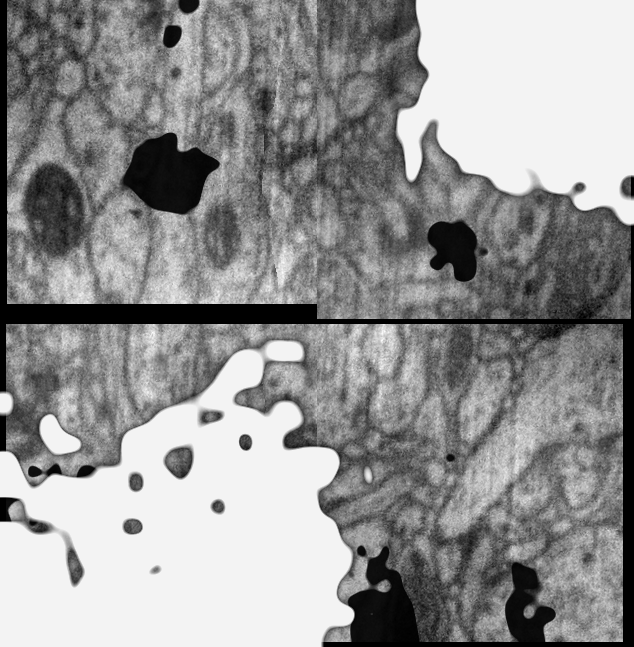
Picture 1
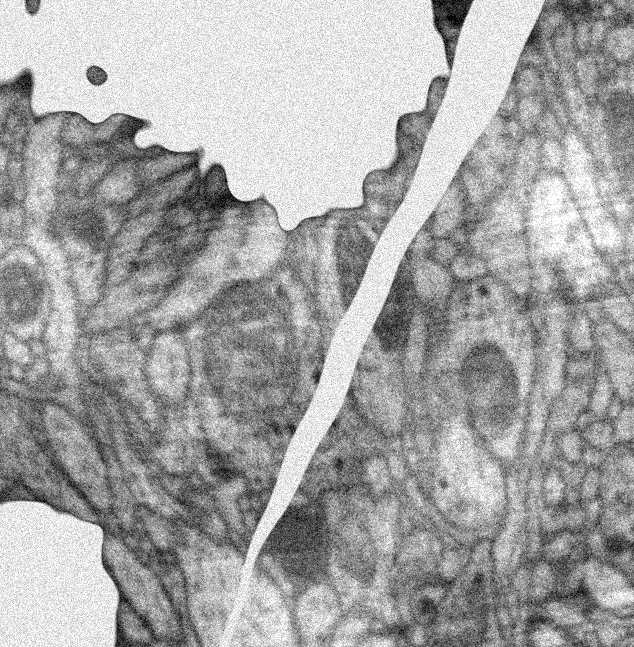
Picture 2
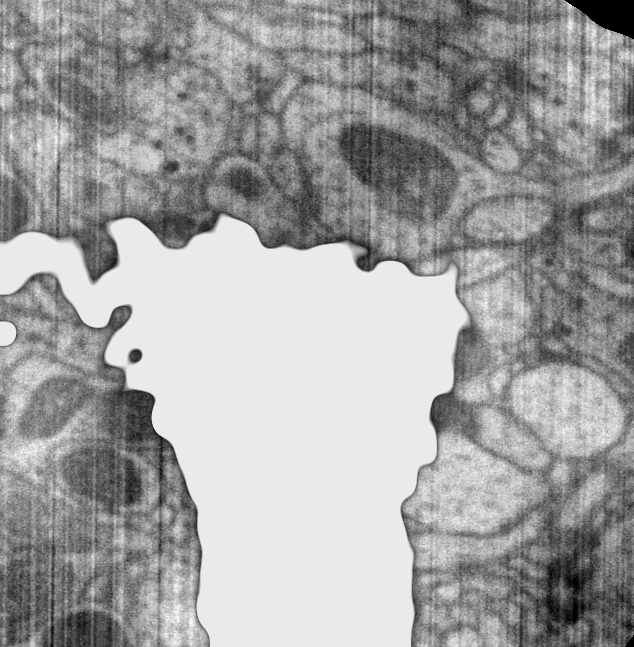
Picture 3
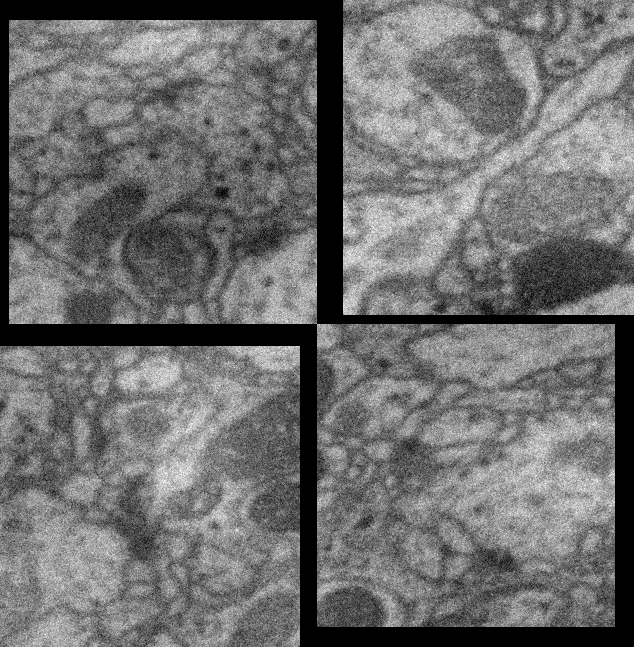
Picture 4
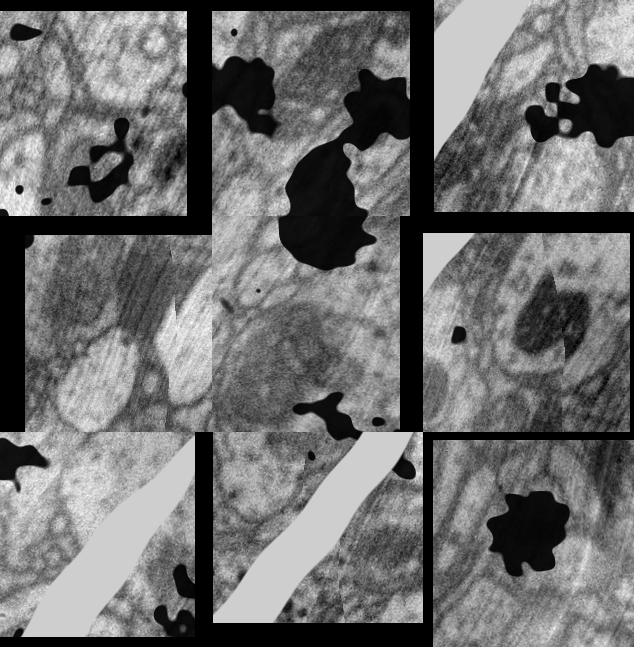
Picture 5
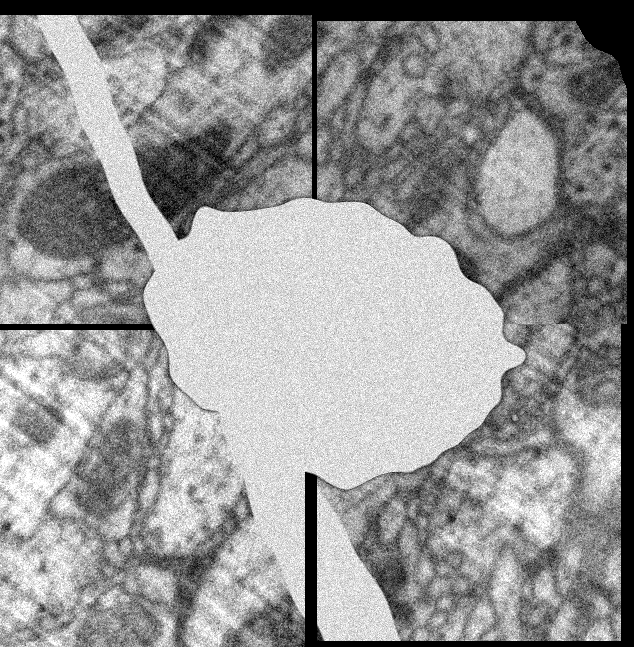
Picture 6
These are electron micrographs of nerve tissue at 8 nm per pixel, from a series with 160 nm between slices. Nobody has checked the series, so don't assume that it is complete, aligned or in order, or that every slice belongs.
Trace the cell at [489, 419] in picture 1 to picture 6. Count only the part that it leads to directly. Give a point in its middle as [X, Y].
[532, 365]

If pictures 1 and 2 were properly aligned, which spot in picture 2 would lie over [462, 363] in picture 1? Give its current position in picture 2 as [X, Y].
[86, 401]

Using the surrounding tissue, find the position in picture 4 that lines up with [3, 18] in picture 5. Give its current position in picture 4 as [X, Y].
[60, 315]

